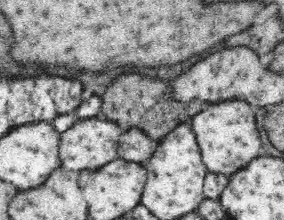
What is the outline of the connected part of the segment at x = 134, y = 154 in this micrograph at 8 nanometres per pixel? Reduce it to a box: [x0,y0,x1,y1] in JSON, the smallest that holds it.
[118,127,158,163]

